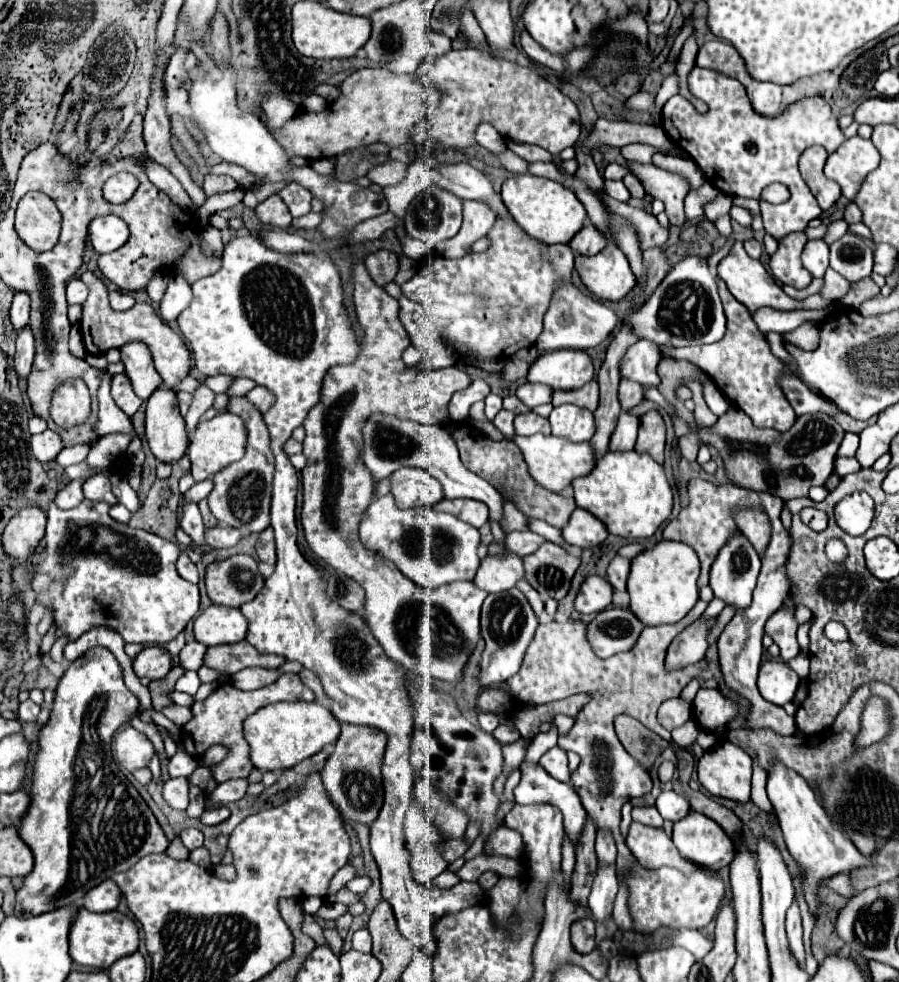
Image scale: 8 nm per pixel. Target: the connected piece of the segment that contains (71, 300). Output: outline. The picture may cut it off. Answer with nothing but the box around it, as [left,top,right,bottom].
[67,279,87,305]

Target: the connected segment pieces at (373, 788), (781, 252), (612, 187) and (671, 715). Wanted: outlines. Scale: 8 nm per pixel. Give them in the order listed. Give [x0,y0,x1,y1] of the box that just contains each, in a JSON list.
[[321,723,387,823],[771,231,813,285],[604,180,631,202],[659,697,693,731]]

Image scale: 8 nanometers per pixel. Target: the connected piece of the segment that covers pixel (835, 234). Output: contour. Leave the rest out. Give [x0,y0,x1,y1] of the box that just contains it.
[823,219,849,243]

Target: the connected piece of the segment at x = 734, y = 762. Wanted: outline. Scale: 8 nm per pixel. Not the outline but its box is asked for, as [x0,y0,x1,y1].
[699,741,751,803]

